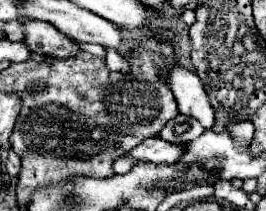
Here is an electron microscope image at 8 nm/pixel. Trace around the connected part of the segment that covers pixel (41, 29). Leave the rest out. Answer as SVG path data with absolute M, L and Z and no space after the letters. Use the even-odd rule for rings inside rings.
M26 21L24 23L24 43L34 53L44 53L56 59L68 59L80 53L80 47L68 35L62 35L56 27L50 27L46 21Z

